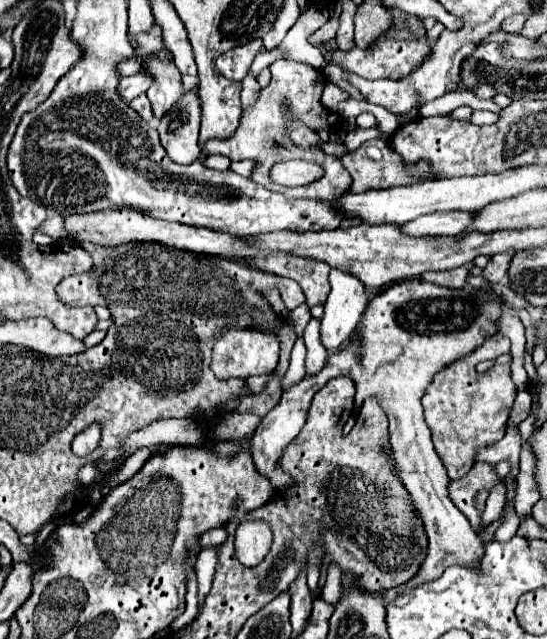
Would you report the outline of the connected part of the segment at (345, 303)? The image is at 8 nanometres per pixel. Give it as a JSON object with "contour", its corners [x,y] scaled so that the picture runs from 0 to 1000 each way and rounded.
{"contour":[[[607,419],[603,448],[607,457],[596,469],[585,513],[596,548],[611,548],[640,529],[654,510],[654,501],[662,498],[662,488],[669,485],[676,463],[669,460],[669,448],[658,435],[622,419]]]}

